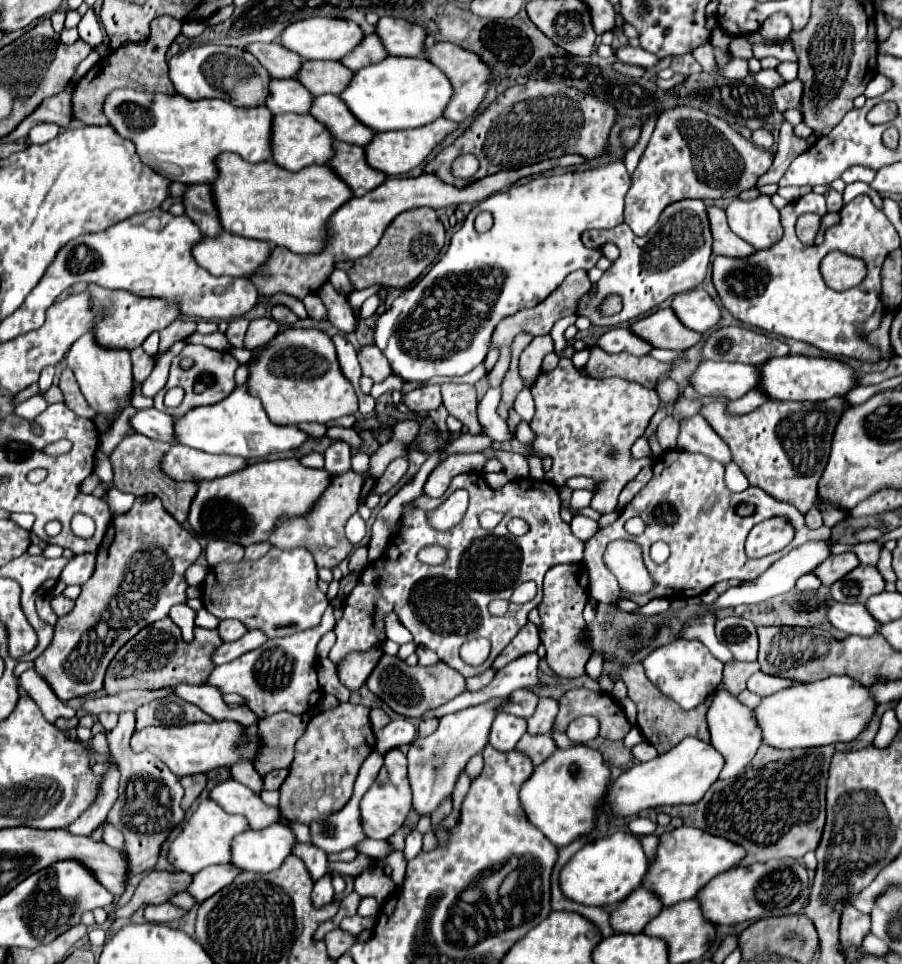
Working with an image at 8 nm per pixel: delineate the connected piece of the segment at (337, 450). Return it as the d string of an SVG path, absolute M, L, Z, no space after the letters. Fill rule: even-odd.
M336 441L336 443L332 443L328 449L326 449L326 453L324 453L324 457L326 457L326 465L324 465L324 469L332 475L344 475L344 473L348 473L348 471L352 471L352 465L350 465L350 447L348 447L348 443L346 441Z

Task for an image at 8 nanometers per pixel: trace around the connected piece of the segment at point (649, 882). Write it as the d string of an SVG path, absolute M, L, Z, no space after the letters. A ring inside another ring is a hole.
M678 827L674 831L664 831L660 835L656 863L650 865L644 877L644 887L658 893L664 905L674 905L674 901L694 899L698 891L708 885L716 875L736 867L746 857L746 849L726 841L722 837L710 835L696 827Z

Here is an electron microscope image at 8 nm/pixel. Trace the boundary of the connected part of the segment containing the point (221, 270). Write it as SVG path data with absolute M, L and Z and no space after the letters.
M222 231L214 239L202 237L192 253L196 263L216 277L252 277L270 259L270 245Z

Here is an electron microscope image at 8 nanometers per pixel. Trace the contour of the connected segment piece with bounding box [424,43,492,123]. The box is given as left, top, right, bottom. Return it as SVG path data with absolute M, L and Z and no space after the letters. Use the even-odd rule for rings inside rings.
M436 43L432 49L426 49L426 59L434 61L434 65L438 65L452 81L454 85L454 101L450 101L450 105L446 107L444 117L452 117L452 121L464 121L474 117L474 113L478 111L480 103L486 99L486 93L492 85L492 71L490 67L482 61L482 57L474 51L462 49L456 43Z

